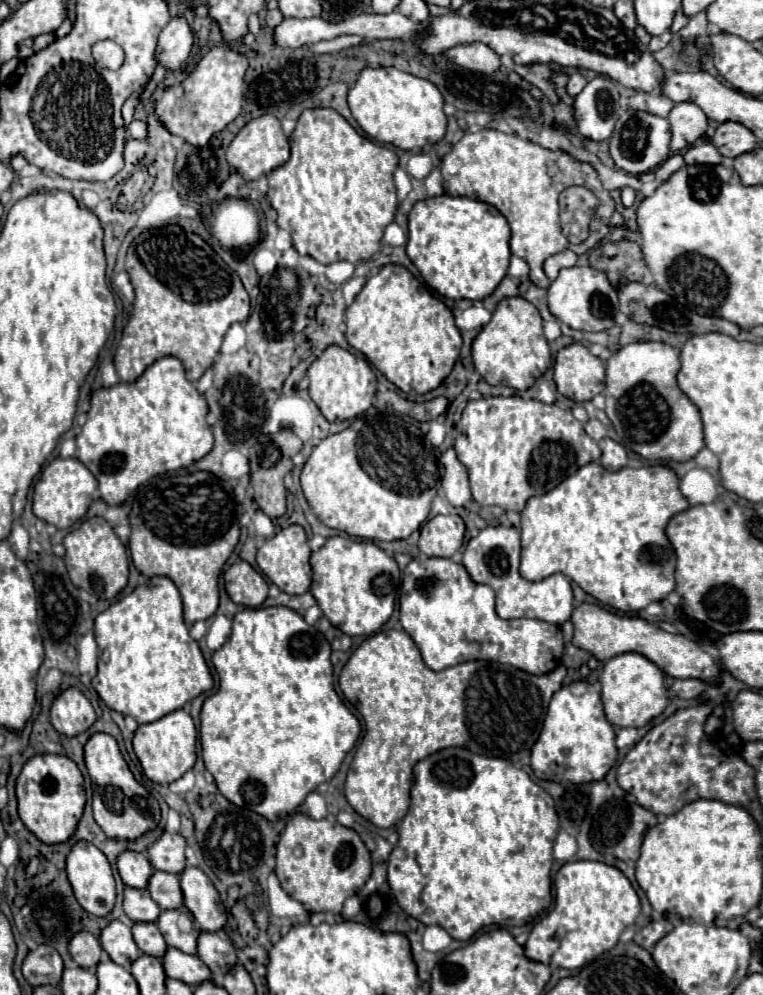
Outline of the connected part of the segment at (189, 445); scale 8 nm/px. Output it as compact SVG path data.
M175 357L157 359L135 383L117 383L109 389L99 389L91 397L87 423L77 435L75 457L99 481L101 499L109 505L121 505L141 483L155 475L177 471L203 459L213 449L213 431L207 423L207 401L185 377L183 363Z

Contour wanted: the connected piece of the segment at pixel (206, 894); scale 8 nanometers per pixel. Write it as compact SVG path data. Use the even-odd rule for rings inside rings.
M187 867L179 877L185 907L193 913L201 931L221 931L227 923L227 911L211 879L197 867Z

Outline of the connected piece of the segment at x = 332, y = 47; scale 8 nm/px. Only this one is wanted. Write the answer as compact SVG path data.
M349 35L349 37L343 37L343 39L329 39L329 41L319 41L319 43L315 43L315 45L311 45L309 47L309 51L311 53L339 53L339 51L343 51L343 49L347 49L347 47L353 47L353 45L357 45L357 43L361 43L363 39L359 39L357 35Z

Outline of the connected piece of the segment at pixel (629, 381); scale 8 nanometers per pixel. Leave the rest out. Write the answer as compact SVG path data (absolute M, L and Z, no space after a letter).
M641 341L621 347L607 361L605 413L621 443L645 459L689 461L703 447L703 423L697 405L677 387L679 351L667 343Z

